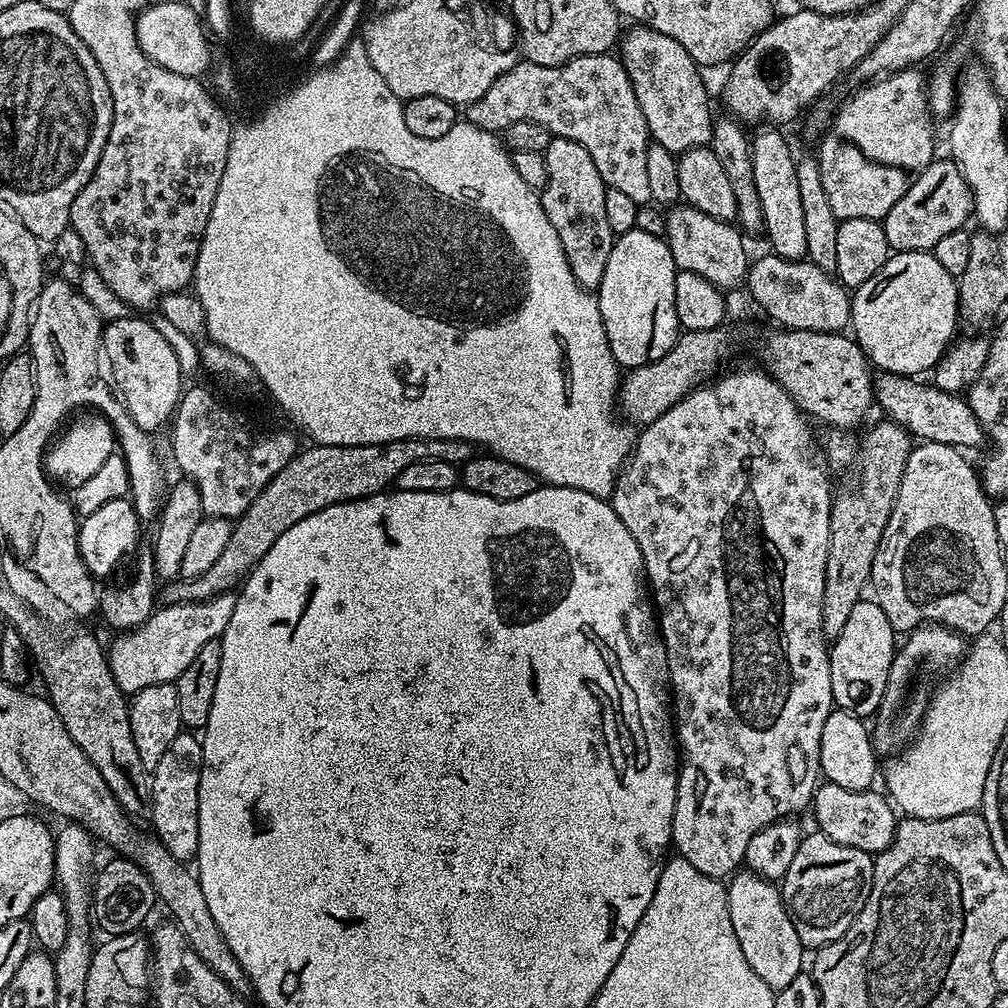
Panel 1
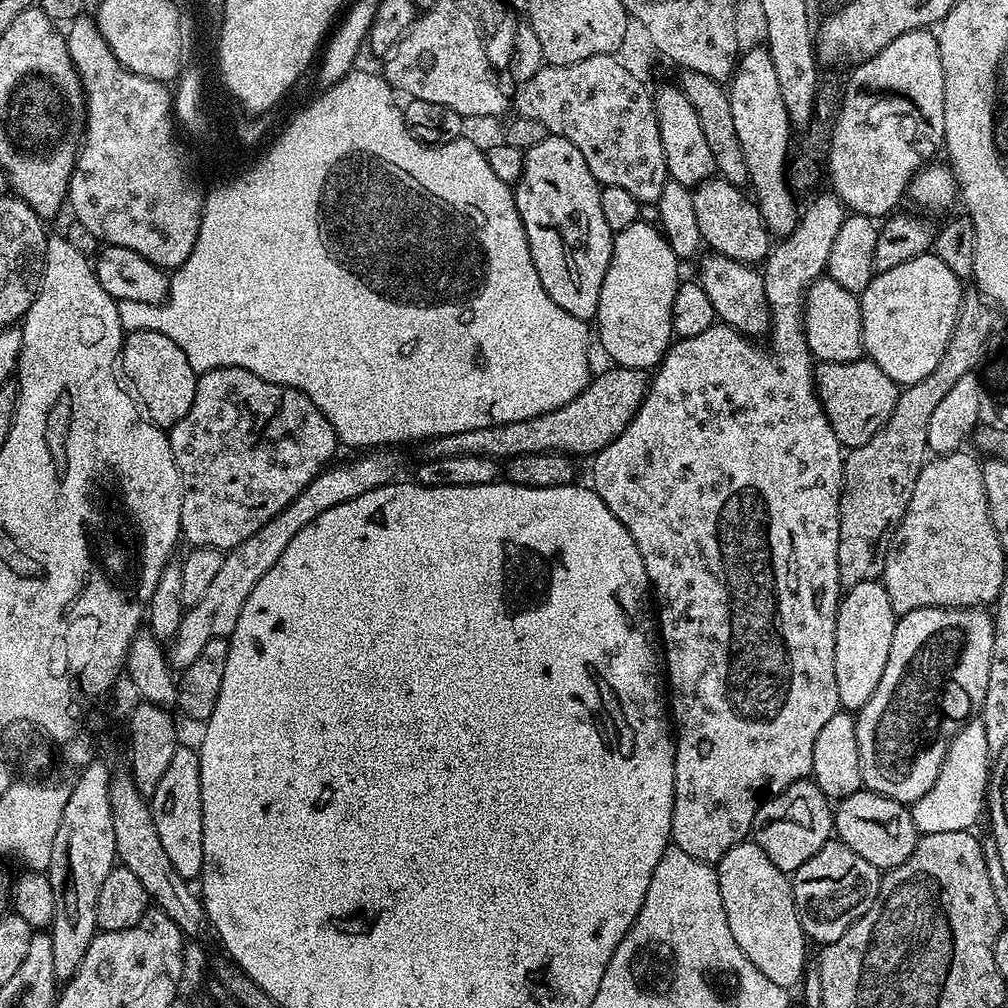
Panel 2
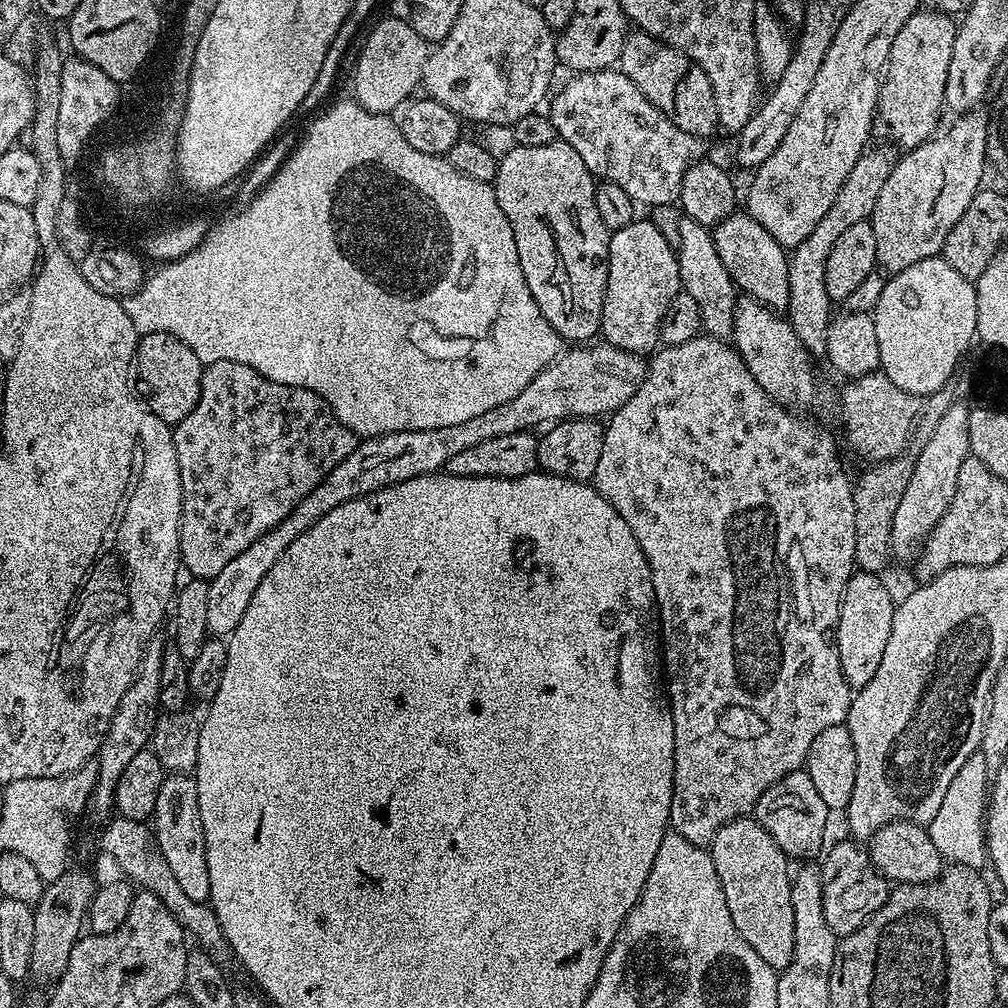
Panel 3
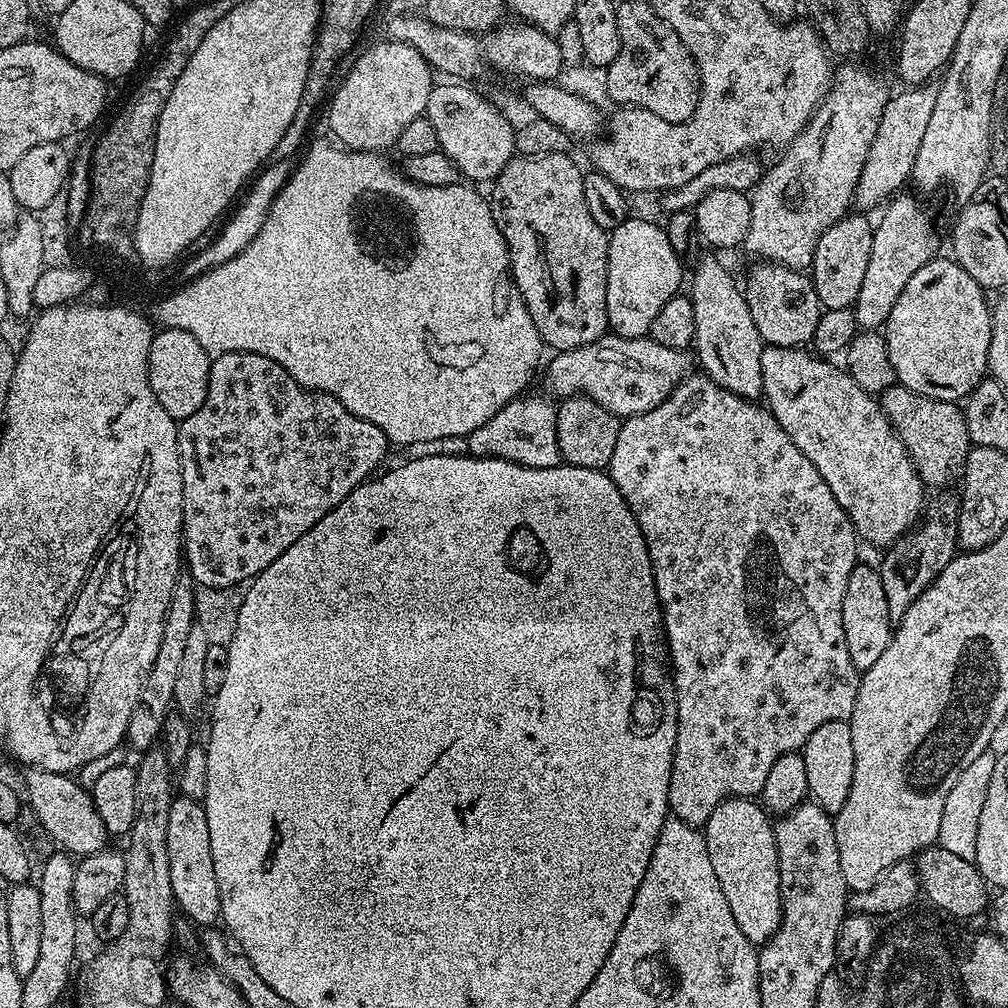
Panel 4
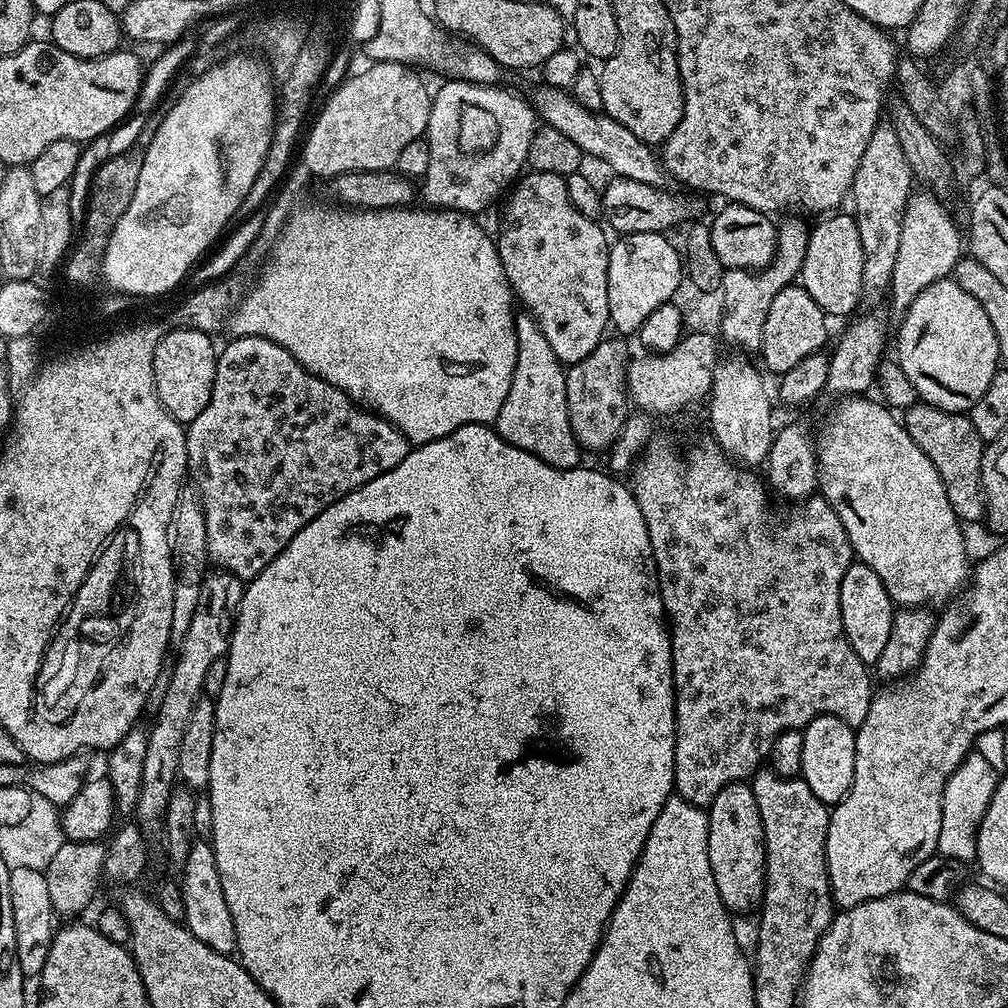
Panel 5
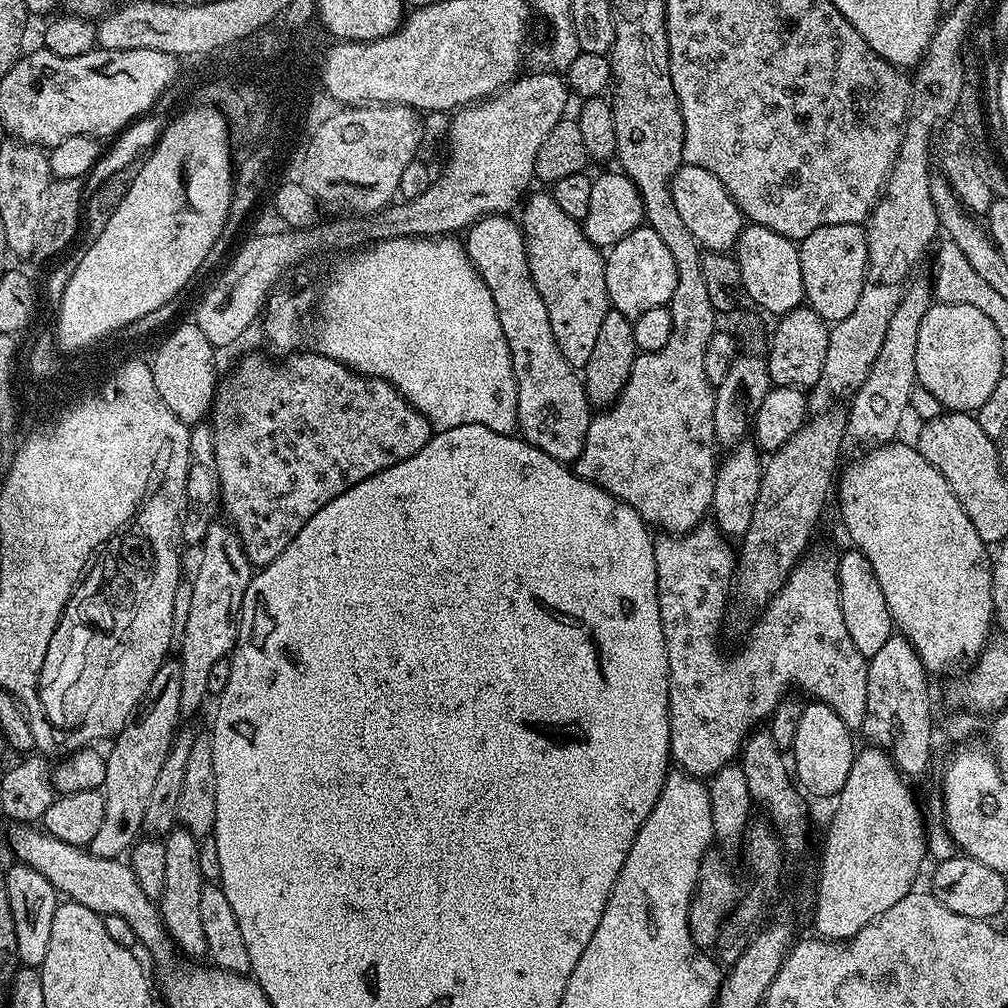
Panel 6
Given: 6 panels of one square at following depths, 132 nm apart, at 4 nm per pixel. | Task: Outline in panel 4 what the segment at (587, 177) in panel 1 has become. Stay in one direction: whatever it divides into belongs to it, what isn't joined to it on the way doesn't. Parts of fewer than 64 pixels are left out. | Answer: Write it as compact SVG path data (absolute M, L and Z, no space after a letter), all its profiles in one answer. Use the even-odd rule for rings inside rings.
M568 152L522 156L516 154L491 185L492 217L508 247L508 263L516 288L538 326L540 339L556 352L586 346L609 331L606 314L609 233L590 214L584 193L585 173Z

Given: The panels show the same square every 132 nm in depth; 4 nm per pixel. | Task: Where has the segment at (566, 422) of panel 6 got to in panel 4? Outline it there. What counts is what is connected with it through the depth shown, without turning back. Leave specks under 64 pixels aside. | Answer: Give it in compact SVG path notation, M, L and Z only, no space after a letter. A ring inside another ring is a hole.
M528 395L517 396L515 400L502 406L502 410L498 410L498 414L490 418L490 422L482 422L478 430L469 434L466 438L467 455L509 460L527 468L559 468L562 461L556 429L557 405L547 395L544 395L545 397Z

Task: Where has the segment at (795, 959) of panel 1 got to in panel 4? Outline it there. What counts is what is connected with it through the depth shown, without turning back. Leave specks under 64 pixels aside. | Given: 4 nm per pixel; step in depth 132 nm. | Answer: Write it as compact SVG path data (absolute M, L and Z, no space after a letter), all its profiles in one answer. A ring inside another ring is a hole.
M734 796L716 807L702 829L706 850L710 850L710 862L714 865L714 875L718 878L718 886L722 886L722 894L726 894L726 903L734 914L734 922L738 922L738 930L746 934L749 942L757 946L766 943L782 922L776 829L773 821L768 819L769 813L755 799Z

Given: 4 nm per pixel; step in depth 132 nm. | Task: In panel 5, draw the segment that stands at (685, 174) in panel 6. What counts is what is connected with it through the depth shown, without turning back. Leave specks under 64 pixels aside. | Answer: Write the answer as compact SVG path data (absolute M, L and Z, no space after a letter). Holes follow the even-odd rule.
M540 86L540 89L530 96L530 100L537 117L547 127L562 130L562 134L566 134L566 138L570 138L570 142L574 142L574 146L578 146L585 157L597 156L598 159L605 160L609 173L634 178L634 182L646 182L655 188L665 187L666 173L661 157L657 153L655 156L652 153L655 151L649 145L643 144L638 137L630 134L626 126L614 122L614 118L605 116L603 111L586 110L586 106L582 106L562 88Z

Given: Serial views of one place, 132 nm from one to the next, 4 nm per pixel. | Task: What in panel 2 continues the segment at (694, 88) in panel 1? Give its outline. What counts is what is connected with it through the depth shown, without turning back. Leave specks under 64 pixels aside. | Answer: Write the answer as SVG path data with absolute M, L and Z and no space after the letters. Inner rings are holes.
M675 83L672 84L664 84L654 92L662 154L666 154L670 179L691 190L703 180L713 179L717 175L716 163L714 154L706 142L706 134L702 134L702 122L698 122L694 106L690 106L683 90Z

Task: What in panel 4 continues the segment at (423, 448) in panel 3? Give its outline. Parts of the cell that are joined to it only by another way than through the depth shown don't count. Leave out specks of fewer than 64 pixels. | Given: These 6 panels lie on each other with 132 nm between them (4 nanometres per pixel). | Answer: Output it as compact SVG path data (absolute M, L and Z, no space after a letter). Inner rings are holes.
M605 334L586 346L556 352L548 364L547 391L556 398L589 396L618 417L637 416L646 410L654 410L654 406L662 403L689 375L688 356L687 351L658 346L658 342L651 338L639 336L627 340L615 334Z

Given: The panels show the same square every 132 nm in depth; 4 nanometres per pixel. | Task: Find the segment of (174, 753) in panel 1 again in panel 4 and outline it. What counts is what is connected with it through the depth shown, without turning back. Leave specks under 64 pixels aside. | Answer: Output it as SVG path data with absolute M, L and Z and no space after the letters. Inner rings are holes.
M177 795L166 818L166 850L170 850L170 886L175 907L196 926L212 926L220 920L220 895L214 878L214 858L210 854L210 826L206 826L204 805Z

